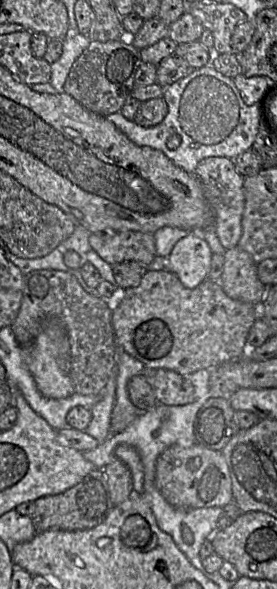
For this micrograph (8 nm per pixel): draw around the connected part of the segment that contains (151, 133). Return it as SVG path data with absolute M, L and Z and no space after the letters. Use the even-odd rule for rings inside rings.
M212 65L195 69L190 75L163 87L163 98L168 105L168 113L164 120L152 127L143 127L133 120L125 118L120 112L110 114L106 118L124 133L134 144L149 146L162 151L175 165L184 171L195 174L198 163L208 157L235 158L239 154L252 149L252 145L260 129L257 104L247 105L236 87L233 79L218 72ZM172 136L180 138L180 145L171 150L167 140Z

